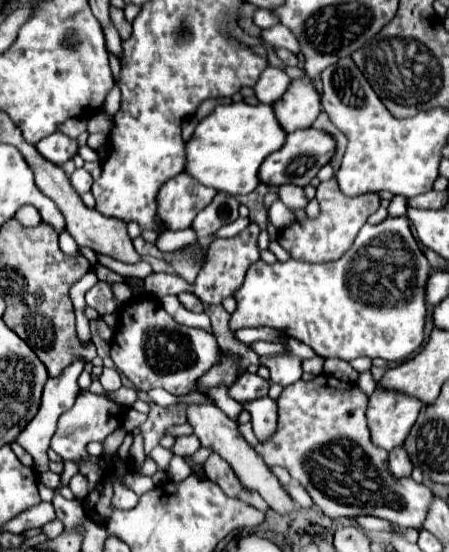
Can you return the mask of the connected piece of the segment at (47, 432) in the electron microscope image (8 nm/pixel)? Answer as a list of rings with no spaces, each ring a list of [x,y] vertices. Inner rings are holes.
[[[76,360],[74,364],[70,364],[70,366],[64,370],[62,376],[50,378],[50,380],[46,382],[44,392],[42,392],[42,402],[40,402],[40,408],[38,408],[38,414],[34,416],[32,422],[28,422],[28,426],[24,428],[24,432],[20,432],[20,436],[16,438],[16,442],[18,442],[26,452],[30,452],[30,456],[34,458],[34,468],[36,468],[38,472],[46,472],[46,470],[48,470],[48,456],[46,456],[46,452],[48,452],[50,438],[52,438],[52,434],[54,434],[54,430],[56,430],[56,422],[58,422],[60,414],[66,412],[68,408],[72,408],[72,404],[74,404],[74,400],[76,400],[76,394],[78,394],[78,390],[80,390],[76,380],[78,380],[78,376],[80,376],[82,370],[84,370],[82,360]]]

